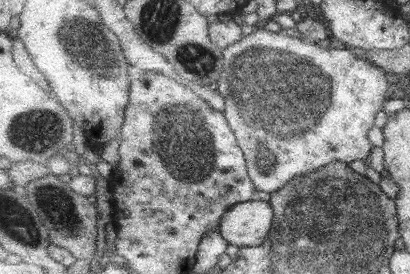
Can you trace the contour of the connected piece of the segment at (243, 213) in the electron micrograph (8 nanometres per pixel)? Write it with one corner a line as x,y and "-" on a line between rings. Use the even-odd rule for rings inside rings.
252,200
235,205
222,218
219,231
231,245
261,247
274,224
271,203

